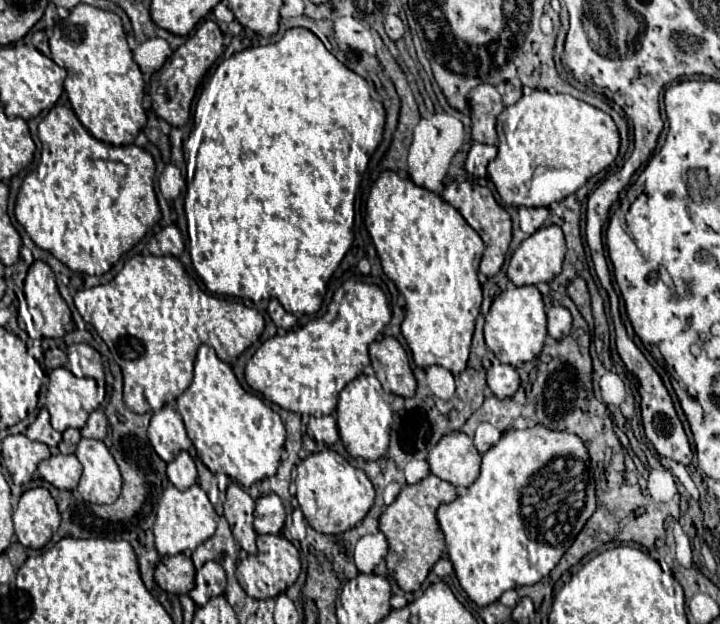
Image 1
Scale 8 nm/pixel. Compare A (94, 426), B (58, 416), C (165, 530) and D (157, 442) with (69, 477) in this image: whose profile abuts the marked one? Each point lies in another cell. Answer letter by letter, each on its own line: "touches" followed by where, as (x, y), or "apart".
A: apart
B: apart
C: apart
D: apart

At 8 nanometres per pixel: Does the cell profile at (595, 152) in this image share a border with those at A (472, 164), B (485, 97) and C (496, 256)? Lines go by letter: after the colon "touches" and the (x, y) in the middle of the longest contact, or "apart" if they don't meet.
A: touches (491, 160)
B: touches (496, 128)
C: touches (499, 200)

